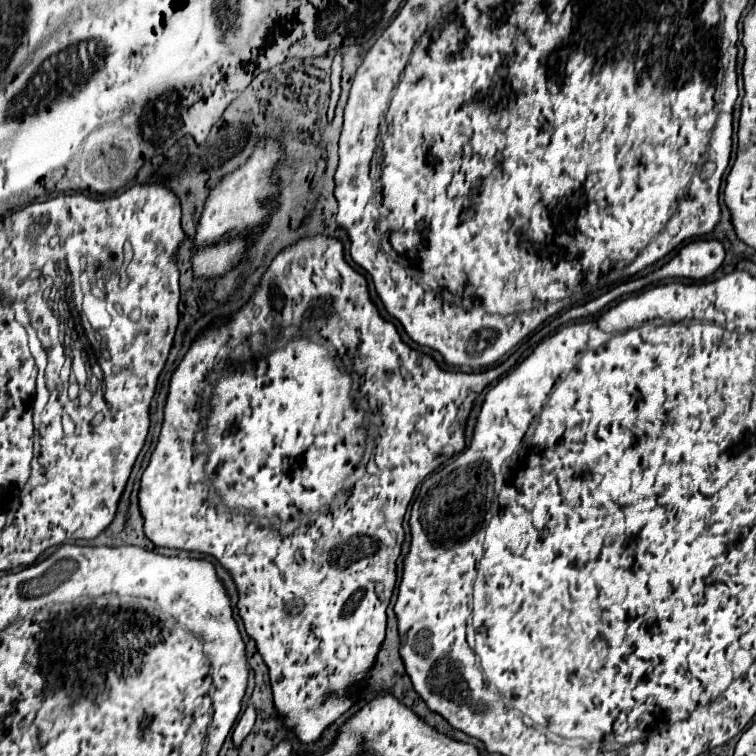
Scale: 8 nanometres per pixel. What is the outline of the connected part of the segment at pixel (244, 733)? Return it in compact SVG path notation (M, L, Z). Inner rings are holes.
M249 704L249 708L243 712L237 728L233 730L233 744L235 744L235 748L239 748L243 744L243 740L249 736L253 724L255 724L255 708Z

